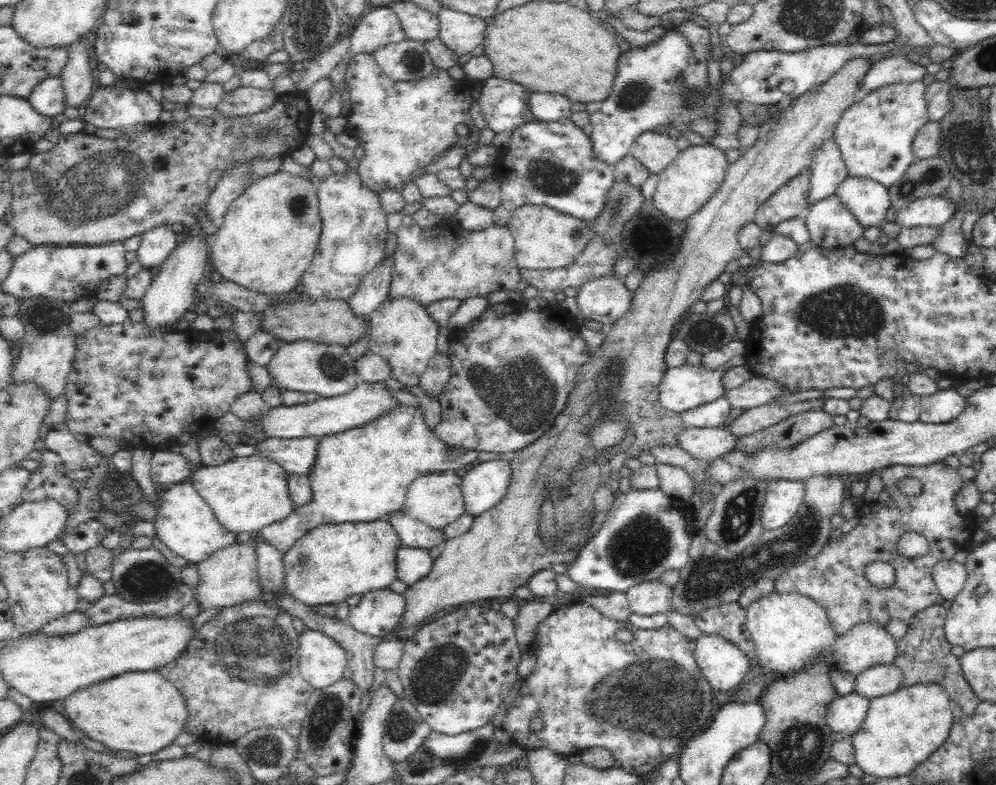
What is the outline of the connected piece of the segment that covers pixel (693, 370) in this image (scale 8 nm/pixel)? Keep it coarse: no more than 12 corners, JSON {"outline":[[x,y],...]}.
{"outline":[[738,355],[724,368],[687,363],[668,368],[659,403],[681,413],[726,392],[723,374],[744,364]]}

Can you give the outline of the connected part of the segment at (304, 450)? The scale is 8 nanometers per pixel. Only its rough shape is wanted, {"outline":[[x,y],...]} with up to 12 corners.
{"outline":[[318,436],[266,437],[255,448],[286,472],[308,476]]}

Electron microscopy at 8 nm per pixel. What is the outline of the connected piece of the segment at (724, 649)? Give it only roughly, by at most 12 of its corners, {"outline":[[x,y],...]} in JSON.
{"outline":[[702,634],[696,665],[712,690],[750,677],[748,657],[722,636]]}

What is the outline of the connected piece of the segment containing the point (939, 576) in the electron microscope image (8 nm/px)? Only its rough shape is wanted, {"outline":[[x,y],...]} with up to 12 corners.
{"outline":[[937,562],[932,574],[940,596],[952,602],[966,582],[964,563]]}

